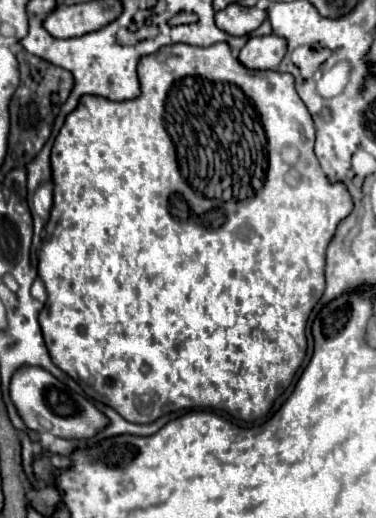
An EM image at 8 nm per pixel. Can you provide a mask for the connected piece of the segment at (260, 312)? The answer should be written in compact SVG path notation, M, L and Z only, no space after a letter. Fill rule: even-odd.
M218 42L208 48L190 44L162 46L158 52L138 60L138 78L140 96L134 100L112 102L102 96L82 96L78 106L66 116L52 146L54 206L46 224L46 238L38 262L38 274L48 292L48 300L40 312L44 342L52 362L60 370L70 374L90 398L112 406L128 422L148 424L174 412L174 408L214 408L224 410L238 420L254 422L268 414L274 400L290 386L306 356L306 322L324 292L324 254L338 222L352 212L352 196L342 182L330 182L326 178L314 156L314 122L294 88L292 74L246 70L232 54L232 48L226 42ZM284 146L304 148L304 160L300 160L298 166L284 164L280 158Z

